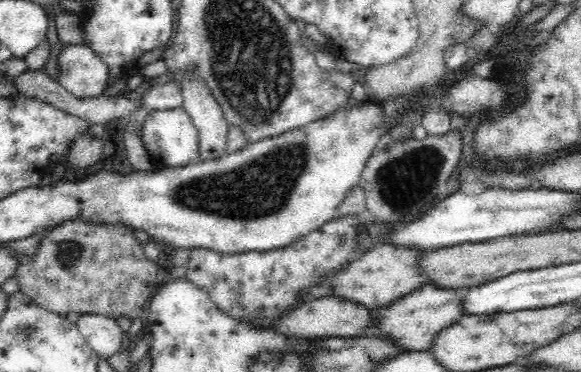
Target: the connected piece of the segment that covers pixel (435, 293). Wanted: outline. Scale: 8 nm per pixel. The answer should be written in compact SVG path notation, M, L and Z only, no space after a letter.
M428 283L425 287L410 292L409 295L402 296L395 303L391 303L385 311L375 313L379 319L379 329L393 337L395 345L401 350L418 352L429 351L430 345L437 339L439 331L445 331L451 324L457 323L459 319L465 317L465 308L461 306L461 299L465 299L465 294L461 289L435 286Z

